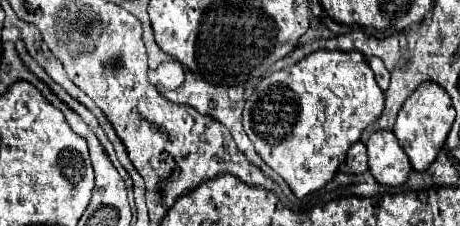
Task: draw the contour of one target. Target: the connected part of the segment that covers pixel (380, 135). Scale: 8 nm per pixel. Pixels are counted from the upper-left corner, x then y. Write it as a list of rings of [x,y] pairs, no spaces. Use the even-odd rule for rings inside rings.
[[[388,130],[374,132],[368,138],[368,164],[374,180],[388,186],[404,184],[412,172],[406,152],[396,142],[396,136]]]

